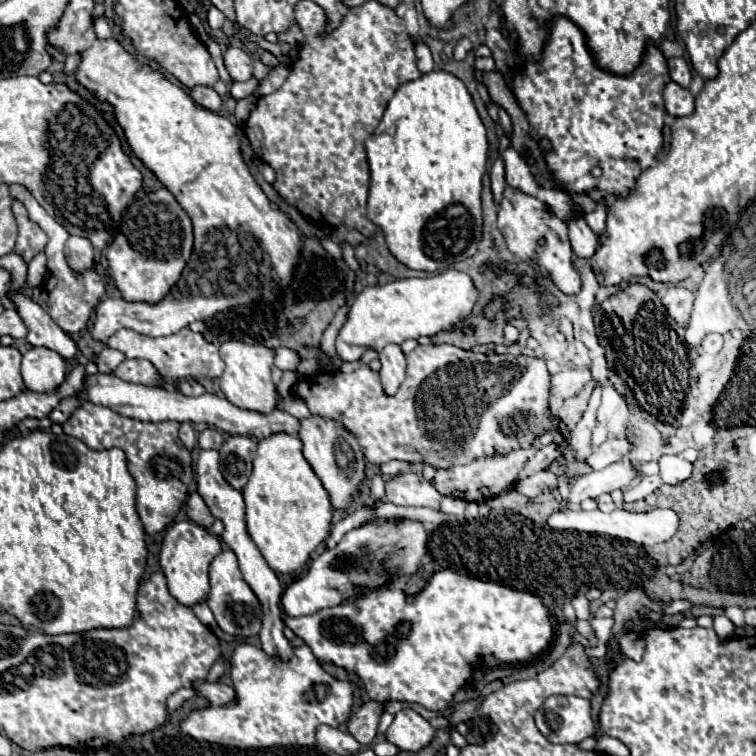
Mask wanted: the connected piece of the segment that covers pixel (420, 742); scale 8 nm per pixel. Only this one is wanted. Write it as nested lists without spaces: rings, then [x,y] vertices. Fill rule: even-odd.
[[[400,710],[386,730],[386,740],[404,752],[418,752],[430,744],[434,728],[414,710]]]

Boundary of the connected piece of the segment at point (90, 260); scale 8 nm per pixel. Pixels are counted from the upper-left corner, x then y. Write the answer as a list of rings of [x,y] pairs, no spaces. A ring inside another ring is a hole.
[[[70,236],[64,248],[64,256],[68,266],[76,272],[82,274],[86,270],[94,270],[96,268],[96,260],[94,260],[94,248],[90,244],[90,240],[86,238],[78,238],[78,236]]]

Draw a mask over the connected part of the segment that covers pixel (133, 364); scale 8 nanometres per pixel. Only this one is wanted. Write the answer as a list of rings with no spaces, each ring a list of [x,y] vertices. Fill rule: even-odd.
[[[124,360],[114,374],[135,384],[160,386],[158,370],[154,370],[154,366],[146,360]]]

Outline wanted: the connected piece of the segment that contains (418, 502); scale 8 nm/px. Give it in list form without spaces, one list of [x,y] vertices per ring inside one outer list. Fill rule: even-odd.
[[[404,472],[386,482],[386,498],[396,506],[438,508],[442,496],[422,476],[418,476],[414,472]]]

